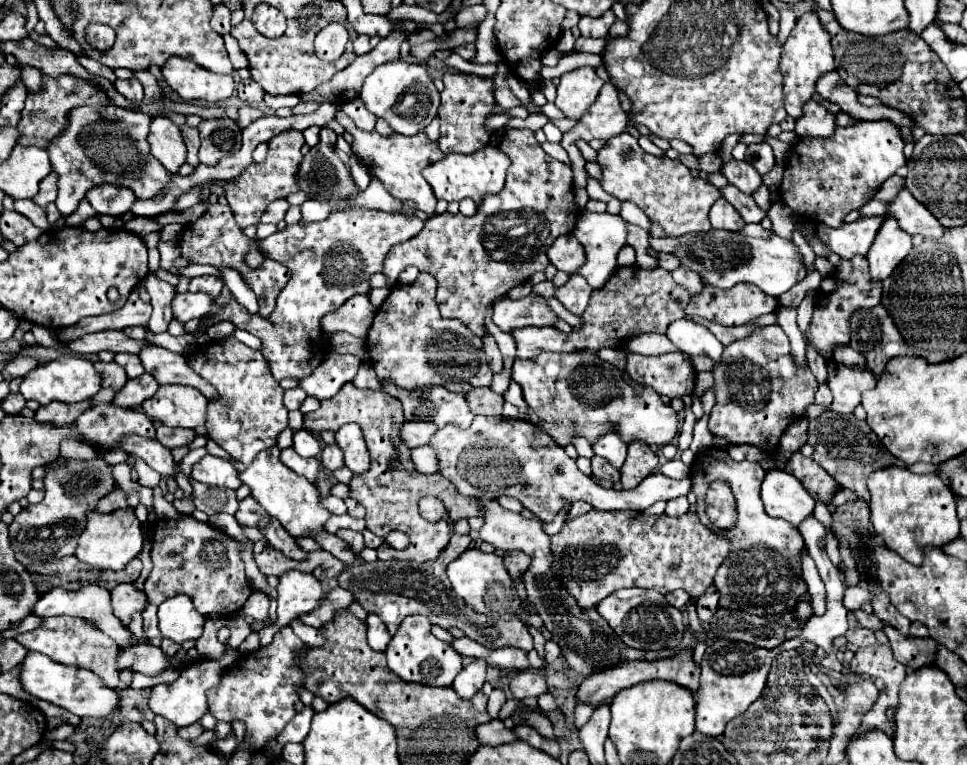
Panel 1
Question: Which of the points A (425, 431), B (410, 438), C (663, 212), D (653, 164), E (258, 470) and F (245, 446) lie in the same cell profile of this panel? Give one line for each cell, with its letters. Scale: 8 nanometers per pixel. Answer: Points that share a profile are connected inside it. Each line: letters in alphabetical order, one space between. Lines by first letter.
A B
C D
E
F

